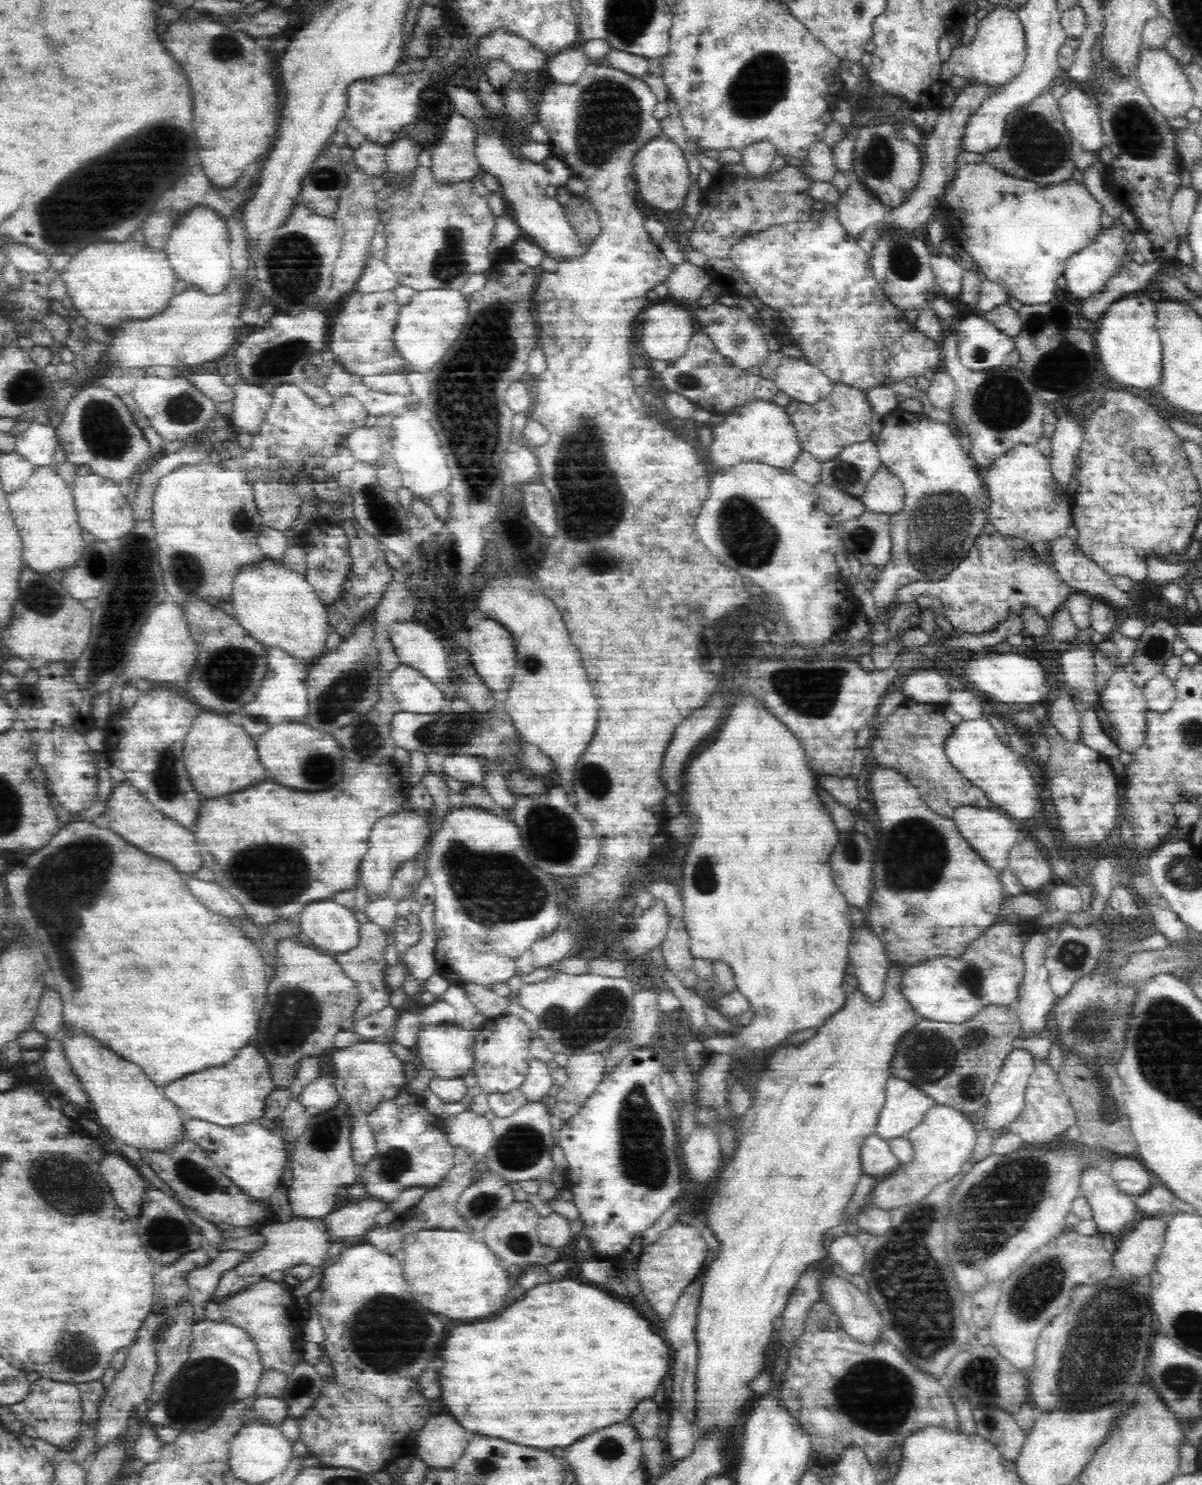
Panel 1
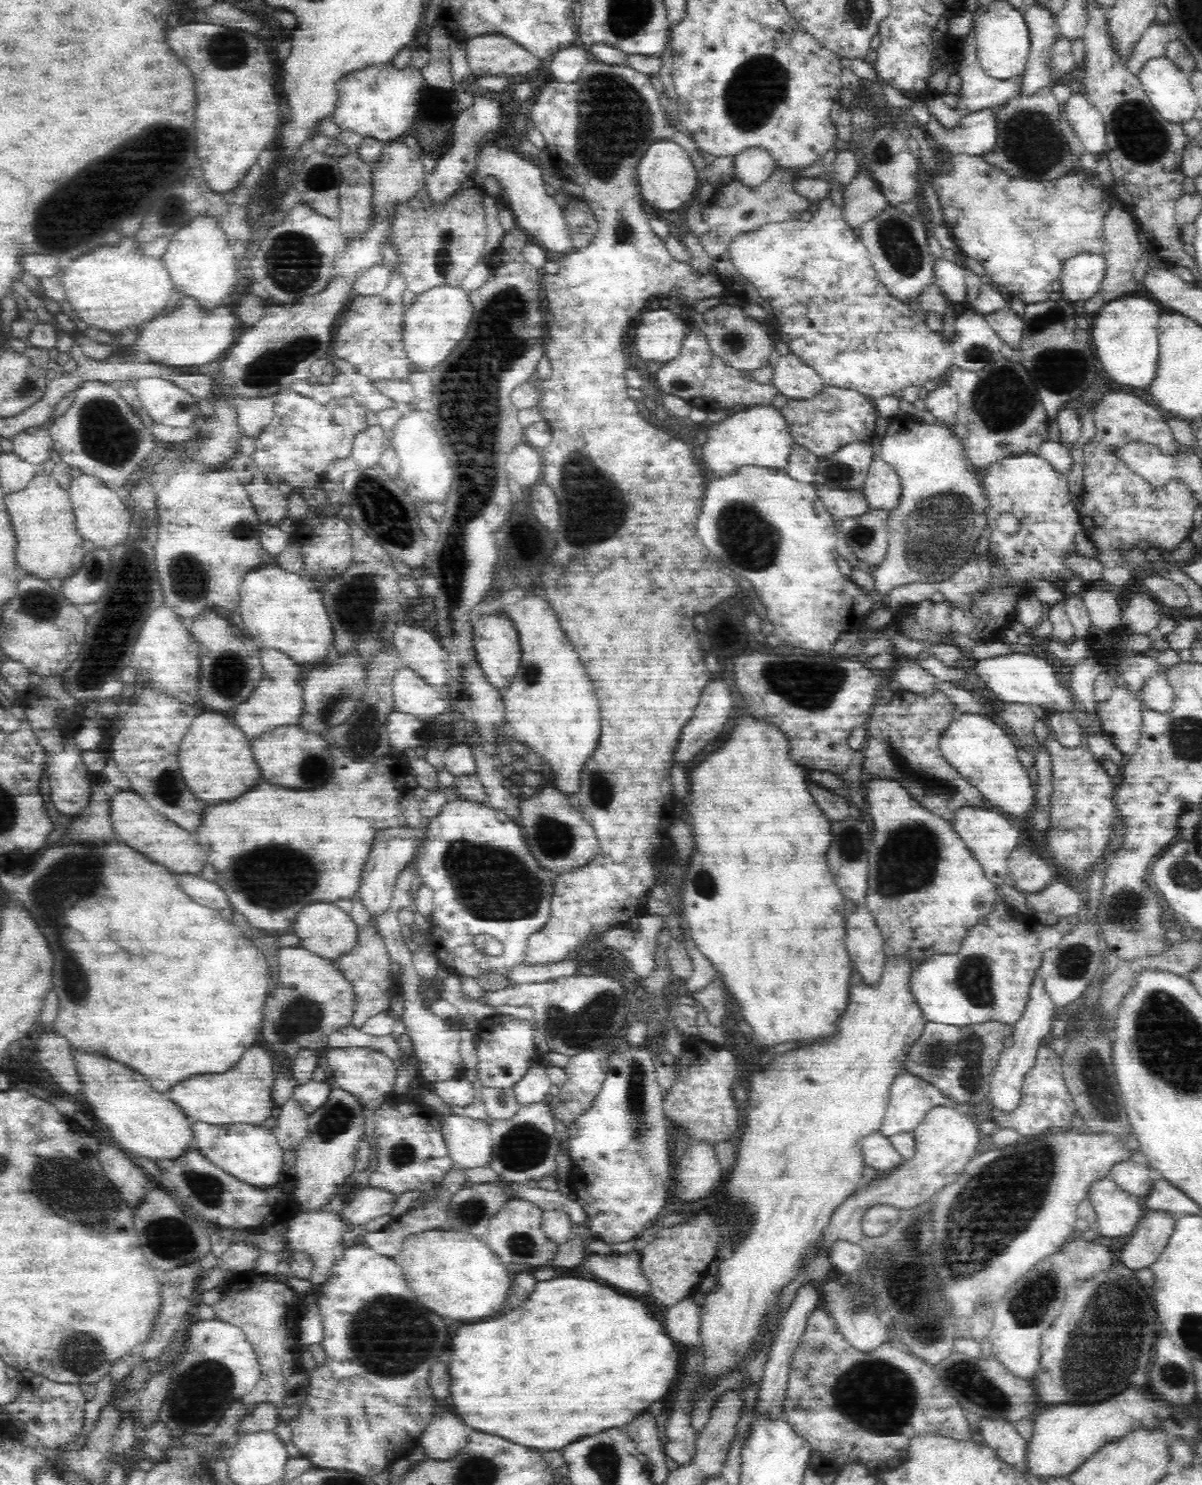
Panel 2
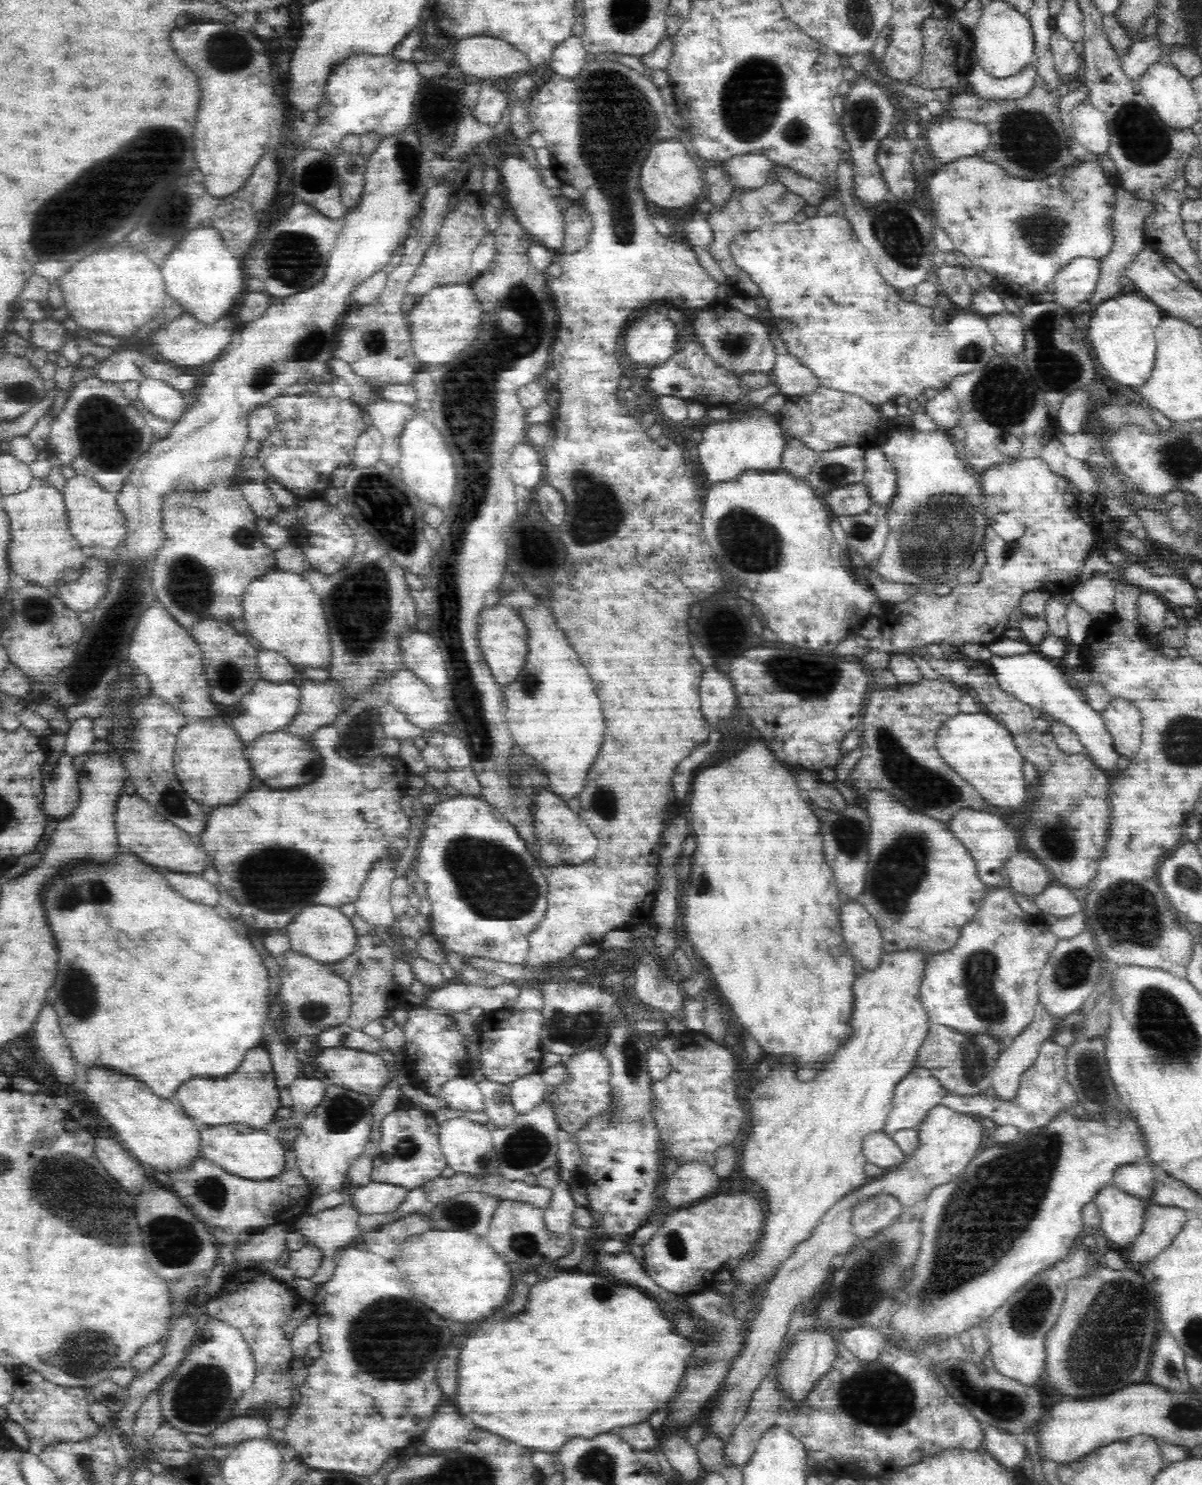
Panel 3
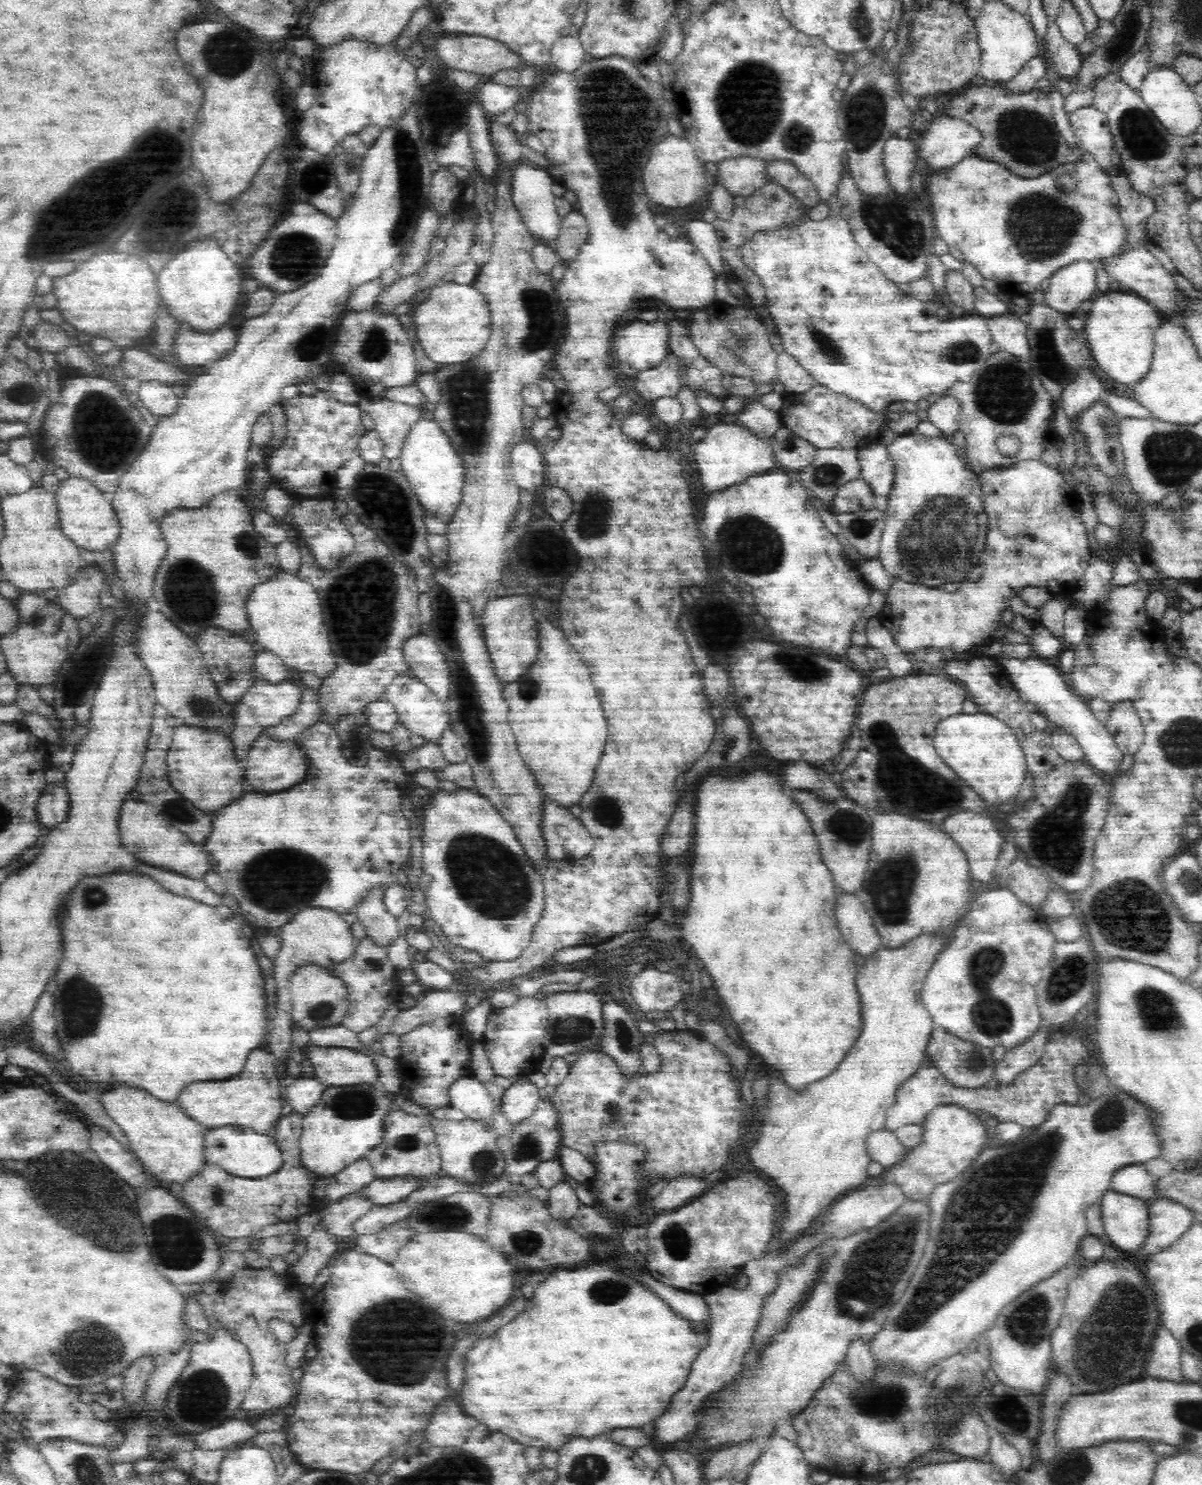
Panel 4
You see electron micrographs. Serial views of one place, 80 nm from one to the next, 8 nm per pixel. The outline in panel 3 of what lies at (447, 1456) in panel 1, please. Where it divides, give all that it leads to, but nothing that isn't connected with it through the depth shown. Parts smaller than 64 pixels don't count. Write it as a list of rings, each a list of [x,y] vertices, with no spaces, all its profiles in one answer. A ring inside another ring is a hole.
[[[450,1406],[438,1407],[421,1438],[430,1450],[434,1450],[432,1455],[445,1455],[449,1450],[460,1448],[469,1438],[470,1432],[464,1417],[457,1410]]]

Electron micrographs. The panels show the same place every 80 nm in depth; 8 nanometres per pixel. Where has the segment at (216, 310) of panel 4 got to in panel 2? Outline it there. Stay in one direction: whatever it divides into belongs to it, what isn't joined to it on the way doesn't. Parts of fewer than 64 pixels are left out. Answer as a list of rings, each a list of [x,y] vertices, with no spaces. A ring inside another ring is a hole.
[[[204,214],[204,216],[196,216],[190,218],[184,226],[180,226],[174,234],[172,240],[168,242],[166,248],[166,264],[168,270],[174,278],[176,284],[180,284],[186,294],[194,294],[198,296],[204,304],[212,306],[216,304],[220,298],[225,298],[234,282],[234,264],[232,264],[232,254],[235,252],[231,248],[231,242],[227,238],[226,231],[222,227],[222,223],[217,217]]]

